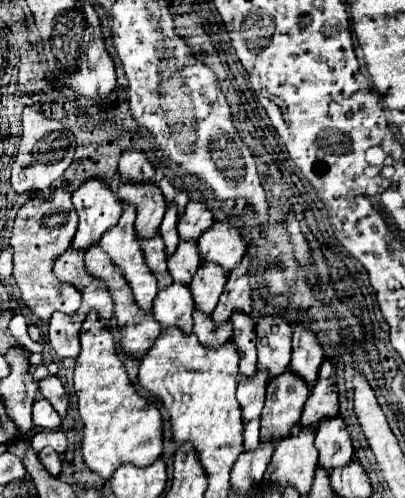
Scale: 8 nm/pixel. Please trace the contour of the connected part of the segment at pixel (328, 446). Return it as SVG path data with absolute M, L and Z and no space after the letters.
M335 416L335 420L319 424L319 428L315 430L315 448L319 450L317 466L327 470L329 474L335 468L345 468L353 460L351 438L339 416Z

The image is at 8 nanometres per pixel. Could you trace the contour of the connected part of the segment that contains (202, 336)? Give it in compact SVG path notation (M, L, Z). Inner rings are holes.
M195 312L193 316L193 332L201 346L205 348L221 348L231 340L231 322L223 328L215 328L211 324L211 316L203 316L203 312Z

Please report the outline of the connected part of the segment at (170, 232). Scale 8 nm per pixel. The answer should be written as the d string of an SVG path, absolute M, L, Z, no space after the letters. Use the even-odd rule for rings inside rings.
M167 208L165 218L163 218L161 226L159 226L159 234L161 234L163 242L165 242L165 254L167 256L173 256L173 252L177 250L177 244L179 244L175 224L177 224L177 212L175 212L175 208Z

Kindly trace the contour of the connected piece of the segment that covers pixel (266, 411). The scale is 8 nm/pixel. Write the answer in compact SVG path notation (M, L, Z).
M283 372L267 384L267 400L261 414L261 442L277 444L287 438L293 426L299 422L309 388L291 372Z

